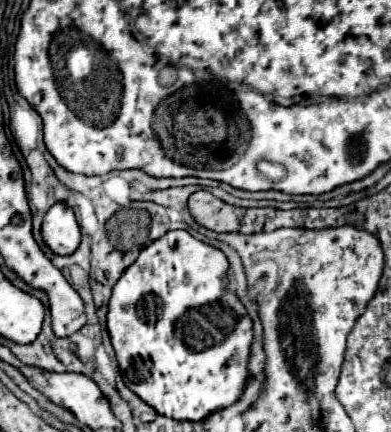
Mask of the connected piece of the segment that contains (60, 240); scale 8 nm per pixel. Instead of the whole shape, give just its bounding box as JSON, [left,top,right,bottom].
[42,202,80,254]

